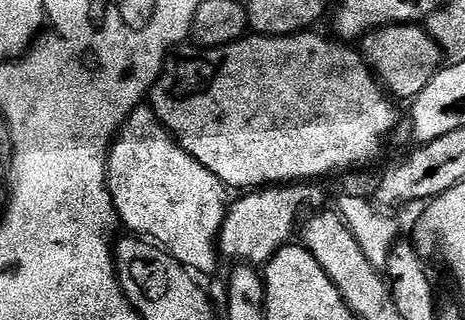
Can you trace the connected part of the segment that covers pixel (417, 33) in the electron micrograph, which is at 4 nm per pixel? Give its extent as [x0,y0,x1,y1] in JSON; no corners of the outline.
[361,23,444,101]

